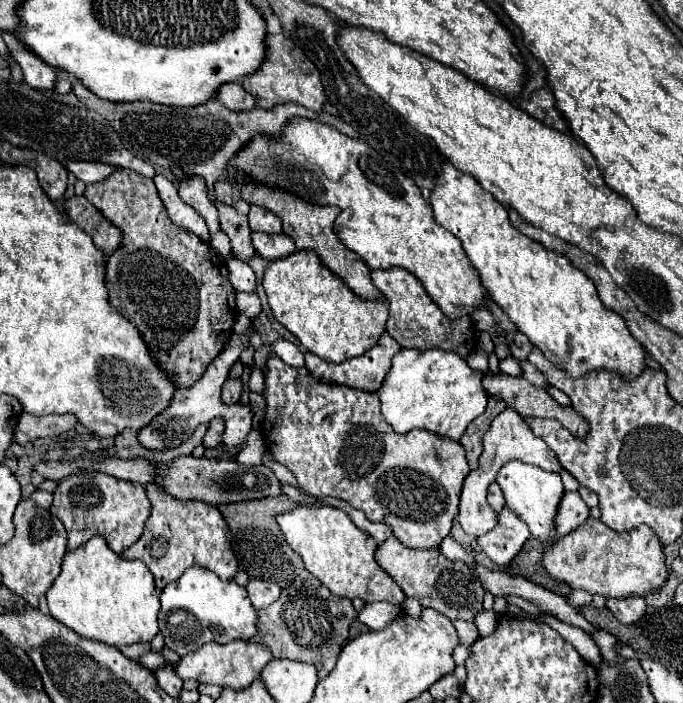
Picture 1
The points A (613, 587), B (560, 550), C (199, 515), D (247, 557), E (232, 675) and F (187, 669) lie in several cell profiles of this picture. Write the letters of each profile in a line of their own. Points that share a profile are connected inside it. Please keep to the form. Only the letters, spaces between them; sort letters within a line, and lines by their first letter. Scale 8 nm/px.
A B
C
D
E F

